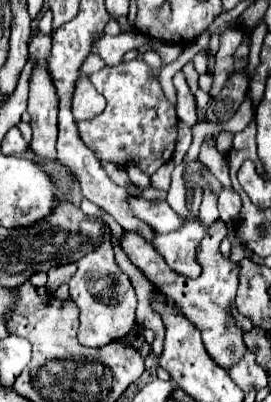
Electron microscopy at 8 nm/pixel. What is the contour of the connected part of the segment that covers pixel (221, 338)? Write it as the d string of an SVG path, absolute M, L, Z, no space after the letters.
M216 222L214 228L208 228L208 234L200 242L200 248L198 248L198 262L202 264L202 274L196 280L184 278L182 274L170 270L170 266L166 264L162 254L158 254L154 250L154 246L150 242L146 242L140 234L124 232L122 248L126 250L126 254L130 256L134 266L138 266L144 272L144 276L154 286L158 286L172 302L176 302L180 306L180 310L184 312L184 316L190 322L194 322L194 326L198 326L198 330L202 332L202 340L204 340L208 354L214 358L214 362L218 366L222 366L228 372L234 364L238 364L242 360L242 356L246 354L248 348L244 344L244 330L238 326L238 322L230 310L234 304L234 298L236 298L240 270L238 270L236 262L226 260L218 250L224 236L226 236L224 222Z

